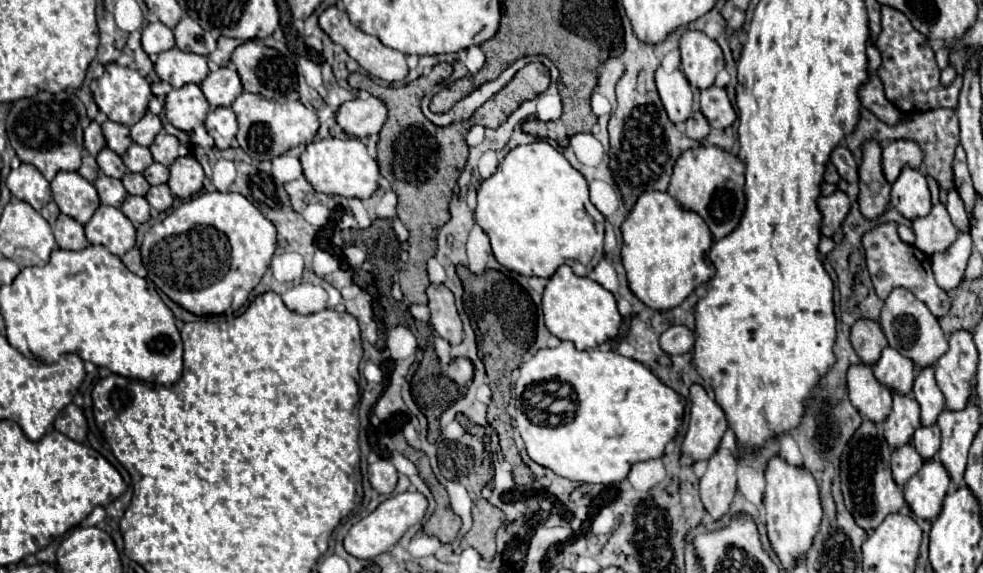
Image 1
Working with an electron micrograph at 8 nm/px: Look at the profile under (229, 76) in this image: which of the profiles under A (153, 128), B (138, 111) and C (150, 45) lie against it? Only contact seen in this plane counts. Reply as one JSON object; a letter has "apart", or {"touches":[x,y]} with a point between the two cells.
{"A":"apart","B":"apart","C":"apart"}

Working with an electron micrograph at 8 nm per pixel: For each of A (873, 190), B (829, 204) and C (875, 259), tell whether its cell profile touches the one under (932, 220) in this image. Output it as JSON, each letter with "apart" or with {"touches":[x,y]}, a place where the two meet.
{"A":"apart","B":"apart","C":{"touches":[921,251]}}

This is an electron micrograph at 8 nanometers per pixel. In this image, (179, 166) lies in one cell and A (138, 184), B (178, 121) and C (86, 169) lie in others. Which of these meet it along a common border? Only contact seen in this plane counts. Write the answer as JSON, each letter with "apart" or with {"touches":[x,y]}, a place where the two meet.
{"A":"apart","B":"apart","C":"apart"}

